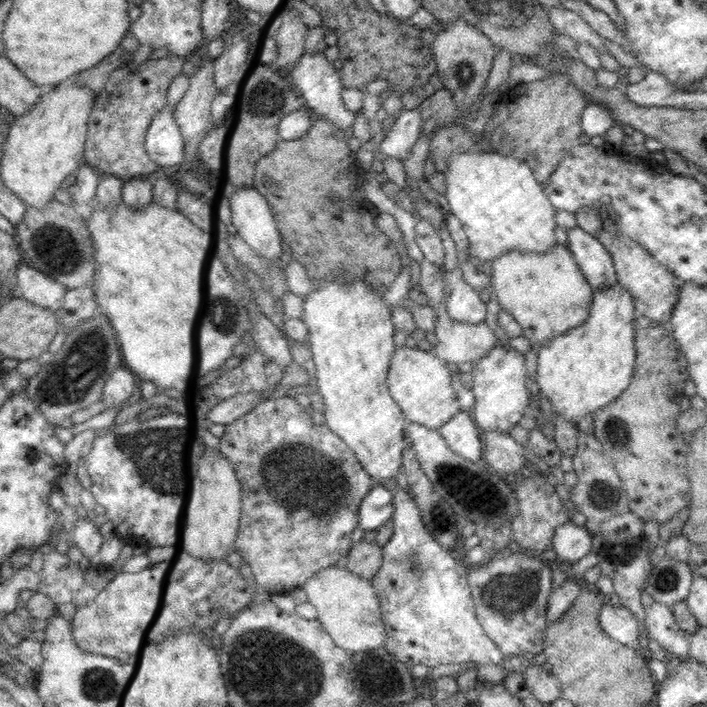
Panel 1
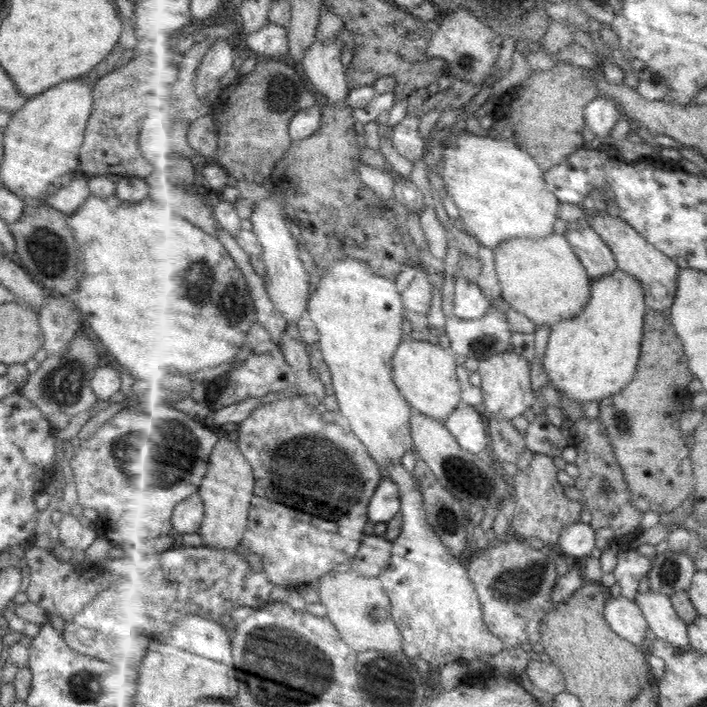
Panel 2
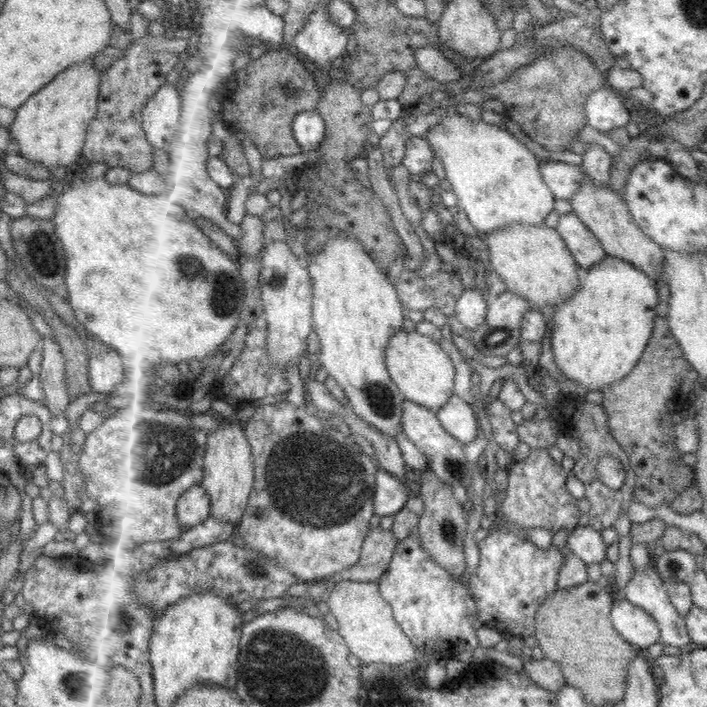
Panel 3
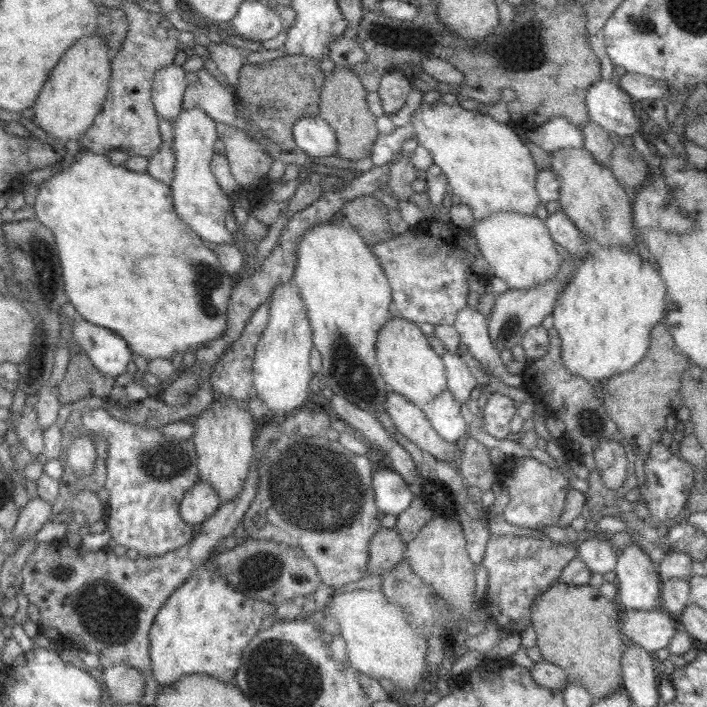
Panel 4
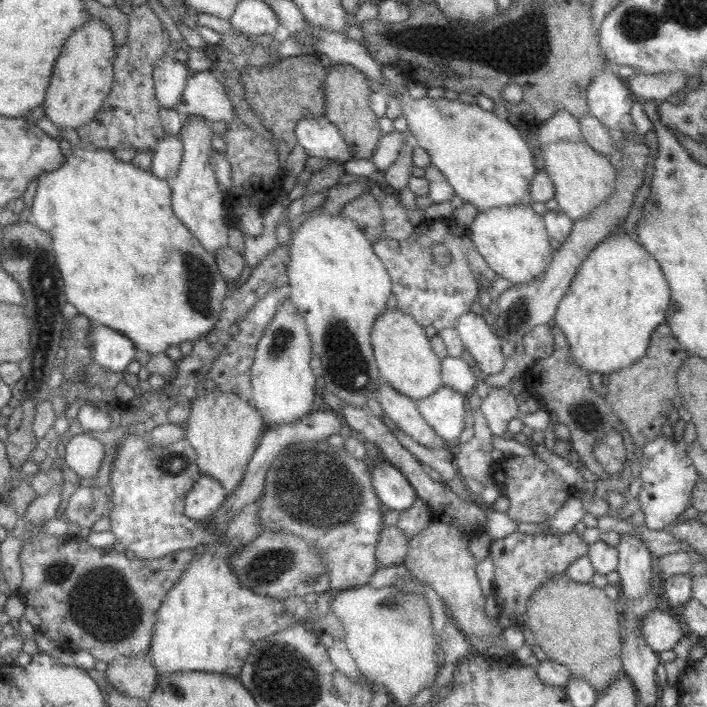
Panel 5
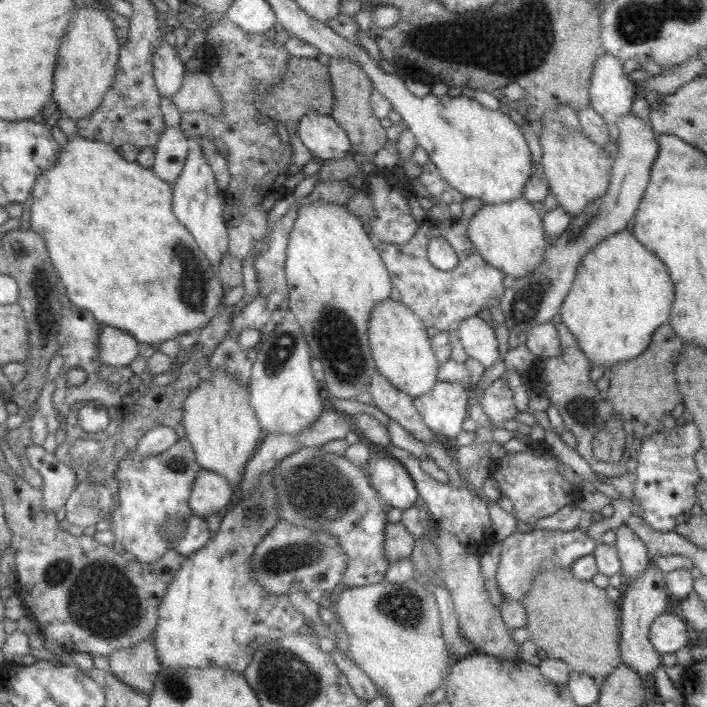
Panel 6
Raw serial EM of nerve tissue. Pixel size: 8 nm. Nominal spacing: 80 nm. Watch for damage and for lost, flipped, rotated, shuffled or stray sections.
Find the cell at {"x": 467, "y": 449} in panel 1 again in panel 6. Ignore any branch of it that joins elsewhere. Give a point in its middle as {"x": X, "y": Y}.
{"x": 444, "y": 409}

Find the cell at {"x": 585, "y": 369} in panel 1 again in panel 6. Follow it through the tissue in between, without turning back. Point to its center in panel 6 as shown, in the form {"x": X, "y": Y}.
{"x": 621, "y": 294}

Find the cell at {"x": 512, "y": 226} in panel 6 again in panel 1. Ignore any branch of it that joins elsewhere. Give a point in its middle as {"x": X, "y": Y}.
{"x": 547, "y": 294}

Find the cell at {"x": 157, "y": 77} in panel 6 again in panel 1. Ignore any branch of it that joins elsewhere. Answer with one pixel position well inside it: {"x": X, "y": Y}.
{"x": 163, "y": 142}

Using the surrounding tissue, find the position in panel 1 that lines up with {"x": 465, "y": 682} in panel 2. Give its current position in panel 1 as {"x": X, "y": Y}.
{"x": 462, "y": 687}

